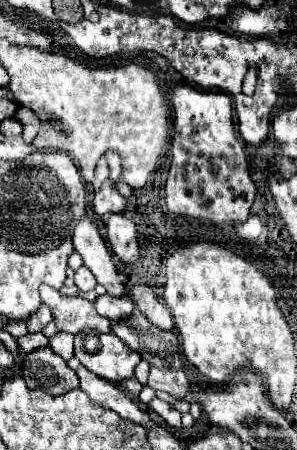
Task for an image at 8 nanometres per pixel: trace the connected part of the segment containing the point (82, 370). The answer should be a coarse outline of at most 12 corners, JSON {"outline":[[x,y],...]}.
{"outline":[[78,367],[80,389],[122,419],[158,427],[118,385]]}

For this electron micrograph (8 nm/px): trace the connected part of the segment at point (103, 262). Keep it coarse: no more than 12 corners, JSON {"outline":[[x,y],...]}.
{"outline":[[94,223],[74,227],[74,249],[110,295],[128,295]]}

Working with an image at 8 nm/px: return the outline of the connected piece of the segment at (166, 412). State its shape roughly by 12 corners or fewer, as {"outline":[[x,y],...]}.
{"outline":[[154,397],[150,409],[170,427],[180,429],[180,413],[166,401]]}

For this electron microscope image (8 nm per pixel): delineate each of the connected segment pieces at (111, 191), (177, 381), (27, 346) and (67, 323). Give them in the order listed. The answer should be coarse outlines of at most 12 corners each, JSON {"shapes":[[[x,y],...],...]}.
{"shapes":[[[108,179],[94,193],[94,213],[110,215],[126,209],[126,199]],[[158,369],[148,373],[148,387],[172,397],[188,393],[182,369]],[[42,333],[18,337],[20,349],[26,353],[48,345]],[[40,287],[60,331],[90,327],[110,333],[110,321],[90,301]]]}

